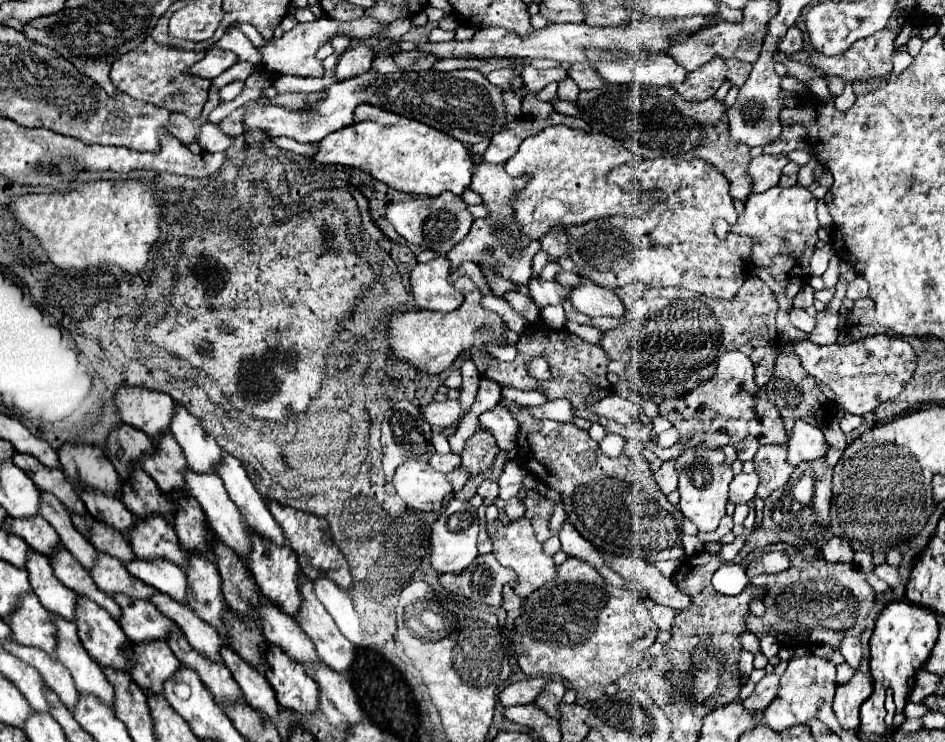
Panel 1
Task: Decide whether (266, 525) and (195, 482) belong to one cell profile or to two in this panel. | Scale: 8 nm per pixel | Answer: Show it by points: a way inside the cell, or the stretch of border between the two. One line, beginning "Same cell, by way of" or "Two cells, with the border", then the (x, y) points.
Two cells, with the border (214, 474), (221, 478), (229, 497), (233, 500), (233, 503), (236, 503), (237, 509), (243, 515), (246, 526), (249, 529)

